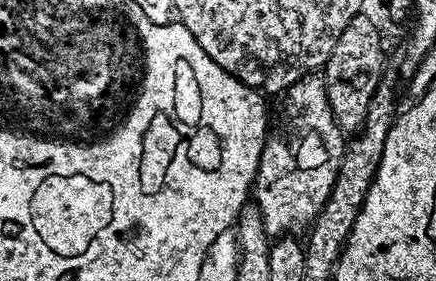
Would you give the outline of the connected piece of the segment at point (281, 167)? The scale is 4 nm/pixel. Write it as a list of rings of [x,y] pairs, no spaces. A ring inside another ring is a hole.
[[[310,74],[299,78],[285,89],[280,100],[281,113],[275,116],[266,135],[251,193],[257,208],[261,211],[265,233],[270,238],[301,234],[312,225],[314,218],[321,213],[329,200],[331,186],[335,186],[335,174],[339,170],[339,162],[343,158],[347,143],[346,133],[342,132],[335,122],[335,114],[331,114],[331,102],[327,102],[324,75]]]

